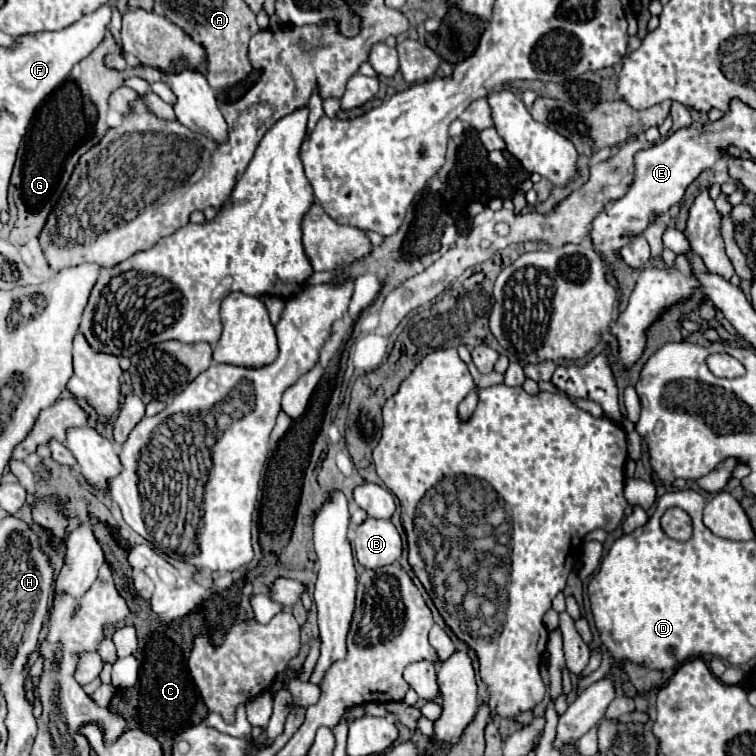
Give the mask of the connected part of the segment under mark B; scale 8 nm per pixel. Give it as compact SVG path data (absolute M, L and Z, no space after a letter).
M367 518L355 532L355 556L365 568L381 568L399 560L403 552L401 536L391 520Z

